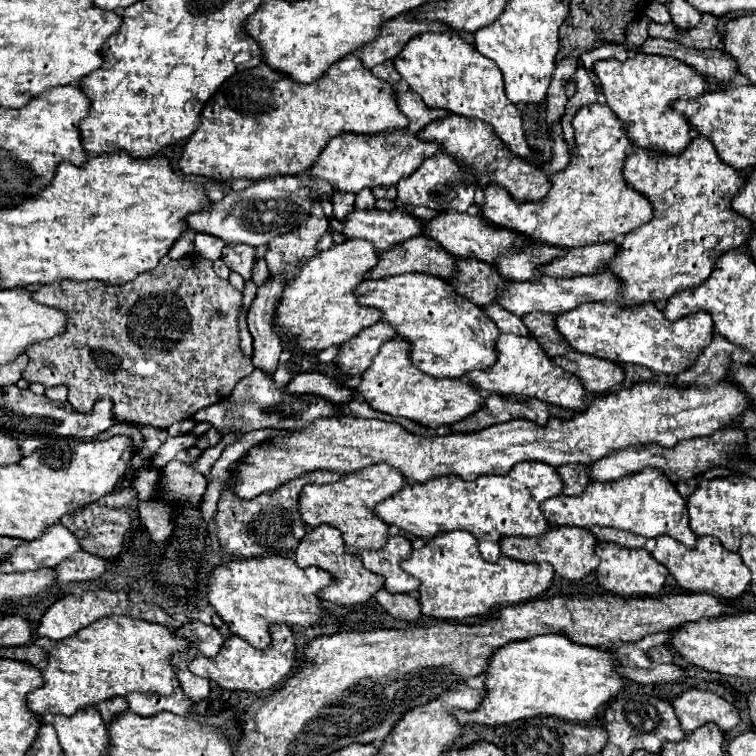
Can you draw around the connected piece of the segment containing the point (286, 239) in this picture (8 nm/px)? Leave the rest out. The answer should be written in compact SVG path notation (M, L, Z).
M322 206L312 208L312 216L300 224L298 230L292 230L288 236L278 236L268 244L264 260L272 276L284 276L286 284L300 274L300 266L318 254L318 240L328 230L328 218L322 212Z

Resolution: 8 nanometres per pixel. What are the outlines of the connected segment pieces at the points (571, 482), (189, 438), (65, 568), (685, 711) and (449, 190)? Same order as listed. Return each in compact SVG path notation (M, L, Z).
M566 464L558 468L560 478L564 480L564 494L568 496L580 496L586 486L592 482L588 476L588 468L582 464Z
M184 434L184 436L168 438L168 440L158 448L158 452L152 456L152 464L158 466L158 468L166 466L170 460L176 458L178 452L192 448L192 446L198 442L198 438L200 438L200 436L196 436L196 434Z
M80 550L80 552L76 552L76 556L70 556L68 560L64 560L64 564L56 566L56 578L60 584L94 580L106 572L106 564L108 562L104 558L92 556L84 550Z
M688 690L674 698L672 706L686 734L692 734L708 722L718 724L724 732L732 730L742 722L740 710L734 704L706 690Z
M436 152L412 176L400 180L396 188L398 188L398 200L408 206L426 206L426 208L438 206L436 210L440 212L446 212L446 210L466 212L474 202L476 186L478 186L476 178L462 172L452 156L446 156L444 152Z

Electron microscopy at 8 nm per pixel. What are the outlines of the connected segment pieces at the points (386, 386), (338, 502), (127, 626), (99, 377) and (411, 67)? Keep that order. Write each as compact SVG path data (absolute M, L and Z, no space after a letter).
M392 338L382 348L368 372L362 374L362 382L356 388L360 396L374 408L390 416L410 418L428 428L440 428L456 424L480 408L484 408L486 396L466 380L460 378L434 378L424 374L412 364L412 344L404 338Z
M374 464L372 468L364 468L354 476L342 476L336 484L304 486L300 494L300 514L302 520L312 528L320 524L336 526L344 536L348 552L362 552L362 550L376 550L376 548L380 550L390 538L388 536L390 526L382 518L378 518L374 508L382 500L400 492L404 486L406 486L406 478L396 468L388 464Z
M108 616L92 622L90 626L78 630L70 638L64 638L56 642L56 646L48 652L48 662L42 664L42 676L44 676L44 686L28 694L28 708L40 716L72 716L84 706L96 706L102 700L116 698L116 696L126 696L130 692L154 692L168 696L178 688L178 678L172 666L172 656L176 652L182 652L190 648L190 642L176 636L162 624L154 622L144 622L144 620L134 620L128 616Z
M200 254L186 256L184 260L178 260L178 262L164 256L164 260L160 260L160 264L152 272L144 272L128 284L112 286L112 284L104 284L100 280L84 280L84 282L62 280L62 282L56 282L56 284L46 284L46 286L34 288L32 296L40 304L48 304L48 306L70 312L70 318L68 318L68 332L64 332L64 334L60 334L52 340L46 340L44 344L34 344L34 348L28 350L30 362L28 362L26 370L22 372L22 378L28 380L28 382L40 382L46 388L60 386L60 384L68 386L68 402L80 414L92 412L94 404L100 398L108 396L112 400L112 414L114 414L116 422L136 422L136 424L150 424L154 428L168 428L176 420L192 418L198 410L202 410L206 406L212 406L212 404L218 404L224 398L228 398L232 388L236 386L236 382L242 380L244 376L248 376L254 370L252 362L248 362L238 350L238 316L240 316L240 308L242 308L242 294L236 292L236 288L232 288L232 284L228 280L220 280L214 272L214 264L210 260L204 260Z
M456 32L420 34L412 38L404 52L394 60L398 74L408 82L410 90L418 92L432 108L444 108L466 118L478 118L492 124L500 140L520 158L530 158L534 150L526 142L522 112L506 98L500 68L482 56L472 44L466 44Z

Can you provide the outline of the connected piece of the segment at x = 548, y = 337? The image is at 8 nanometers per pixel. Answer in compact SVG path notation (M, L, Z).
M530 312L524 316L524 324L528 326L530 334L540 340L542 348L552 354L552 356L564 356L566 352L572 350L568 342L564 342L562 334L556 328L556 316L552 314L542 314L542 312Z

